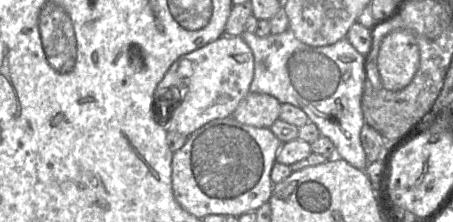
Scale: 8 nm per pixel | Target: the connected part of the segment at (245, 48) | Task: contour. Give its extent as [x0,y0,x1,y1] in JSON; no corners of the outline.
[153,35,254,136]

